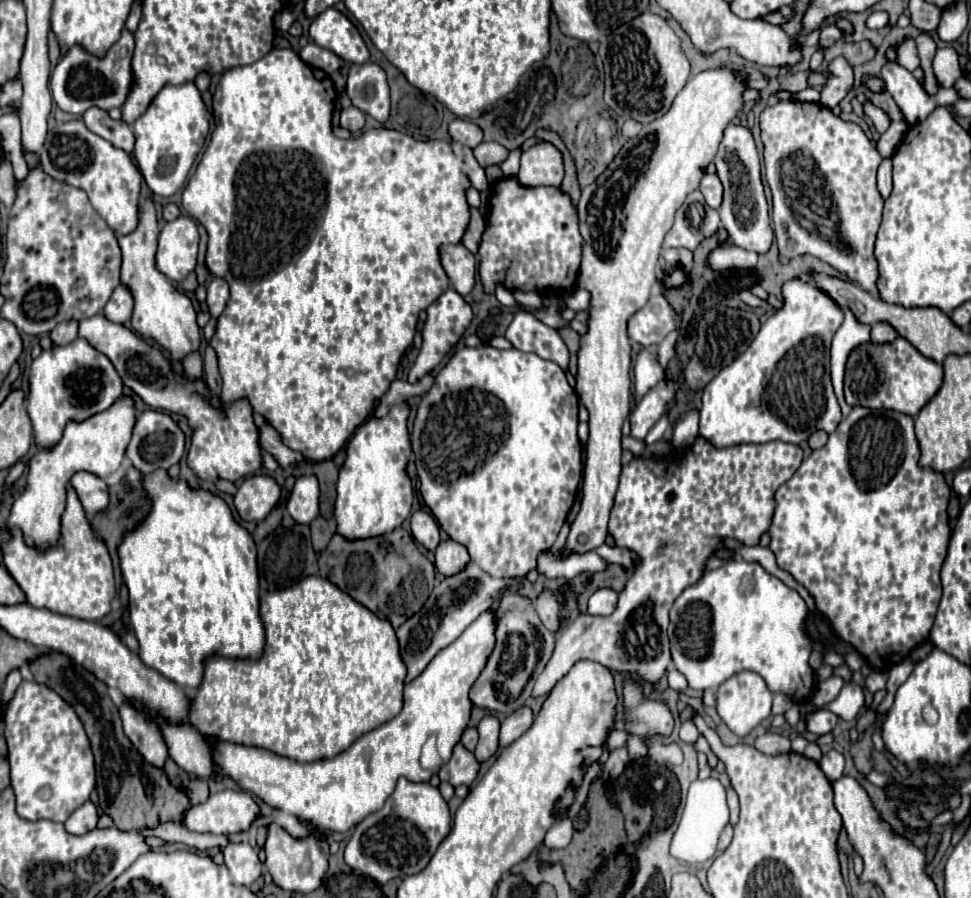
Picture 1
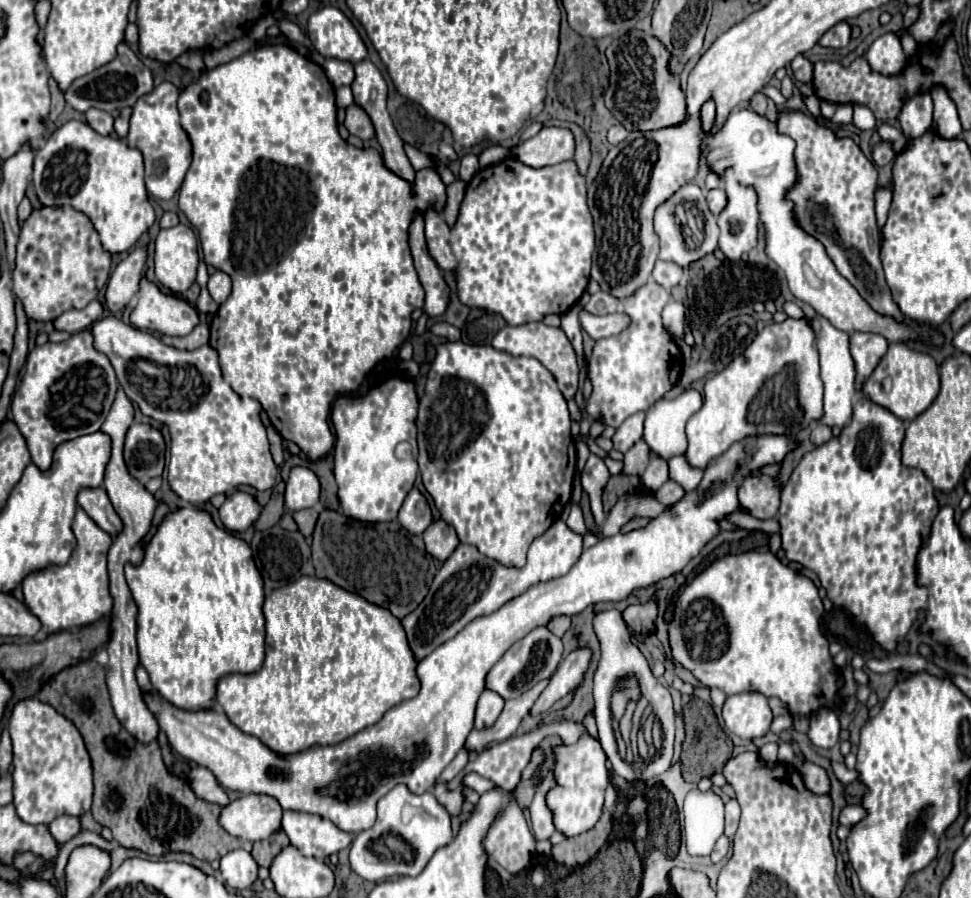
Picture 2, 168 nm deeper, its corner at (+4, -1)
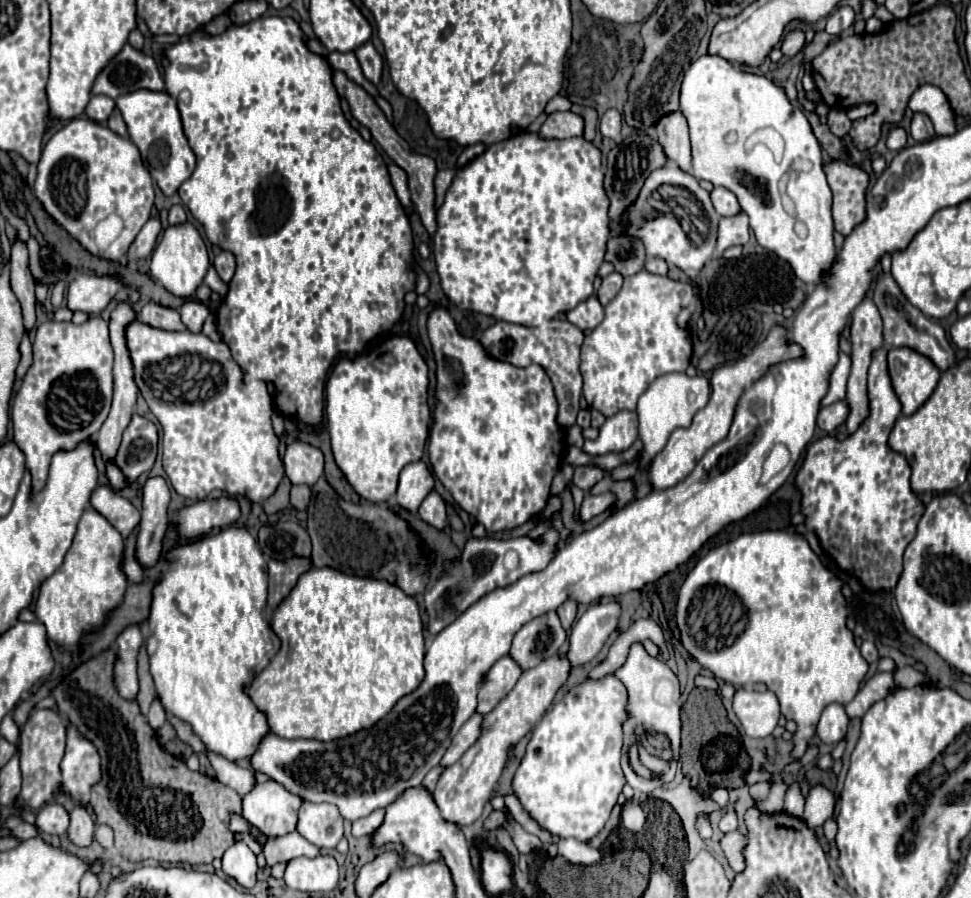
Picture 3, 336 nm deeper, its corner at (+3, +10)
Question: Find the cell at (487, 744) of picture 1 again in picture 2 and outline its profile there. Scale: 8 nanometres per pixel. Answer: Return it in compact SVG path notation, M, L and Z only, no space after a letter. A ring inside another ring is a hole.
M484 689L480 699L478 699L478 707L476 707L476 729L490 727L498 719L498 715L502 713L504 703L506 701L498 693Z

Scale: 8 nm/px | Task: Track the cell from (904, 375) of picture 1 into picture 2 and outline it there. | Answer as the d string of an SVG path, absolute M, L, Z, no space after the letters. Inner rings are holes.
M892 343L888 347L888 353L882 357L870 379L864 383L862 393L870 397L874 403L890 409L896 417L902 421L912 421L918 417L928 405L936 399L936 393L940 389L940 377L938 377L938 365L928 353L918 353L904 343ZM890 377L890 391L884 391L884 379Z

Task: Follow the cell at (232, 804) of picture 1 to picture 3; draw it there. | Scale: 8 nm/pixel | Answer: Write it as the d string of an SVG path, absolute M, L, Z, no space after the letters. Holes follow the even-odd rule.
M267 780L263 784L255 784L241 802L241 816L255 826L259 832L263 832L265 836L285 836L289 832L295 830L297 824L297 810L301 806L301 798L297 798L295 794L289 794L281 784Z

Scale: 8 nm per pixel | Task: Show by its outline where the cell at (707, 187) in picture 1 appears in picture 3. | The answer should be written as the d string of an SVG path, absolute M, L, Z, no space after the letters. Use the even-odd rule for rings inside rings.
M713 188L713 192L711 192L711 202L713 202L717 214L721 214L721 216L737 214L737 212L741 210L735 194L729 192L729 190L725 190L725 188Z

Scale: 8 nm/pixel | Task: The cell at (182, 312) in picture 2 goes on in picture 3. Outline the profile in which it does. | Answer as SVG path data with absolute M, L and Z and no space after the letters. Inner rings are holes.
M187 300L181 308L179 308L179 314L181 314L181 322L187 326L187 330L191 332L201 332L203 328L203 322L207 320L207 316L211 314L211 308L203 302L197 302L197 300Z

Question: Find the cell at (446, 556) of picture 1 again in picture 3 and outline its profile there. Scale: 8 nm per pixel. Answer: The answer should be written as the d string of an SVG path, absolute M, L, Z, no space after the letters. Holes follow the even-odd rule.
M433 490L425 502L419 508L419 516L421 520L425 520L427 524L431 524L437 530L443 530L447 526L447 512L445 512L445 502L443 498Z

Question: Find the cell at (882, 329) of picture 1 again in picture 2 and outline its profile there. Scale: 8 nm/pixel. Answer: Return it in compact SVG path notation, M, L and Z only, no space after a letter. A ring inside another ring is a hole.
M850 333L850 353L856 363L856 391L862 391L864 381L876 369L878 361L888 351L888 341L878 333Z

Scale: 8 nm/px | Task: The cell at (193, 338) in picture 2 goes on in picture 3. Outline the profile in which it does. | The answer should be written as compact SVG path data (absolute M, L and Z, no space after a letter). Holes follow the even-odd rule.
M149 302L143 306L141 314L139 314L139 320L149 324L149 326L155 326L155 328L161 328L161 330L187 330L185 324L179 320L179 312L173 310L173 308L167 308L167 306L161 306L157 302Z

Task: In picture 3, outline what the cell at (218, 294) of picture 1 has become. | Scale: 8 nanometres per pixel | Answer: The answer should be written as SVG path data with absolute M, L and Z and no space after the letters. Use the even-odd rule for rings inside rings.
M221 252L219 256L215 256L213 266L215 266L219 278L221 278L225 284L229 284L229 280L231 280L233 274L235 274L235 258L233 258L233 254L231 254L231 252Z

